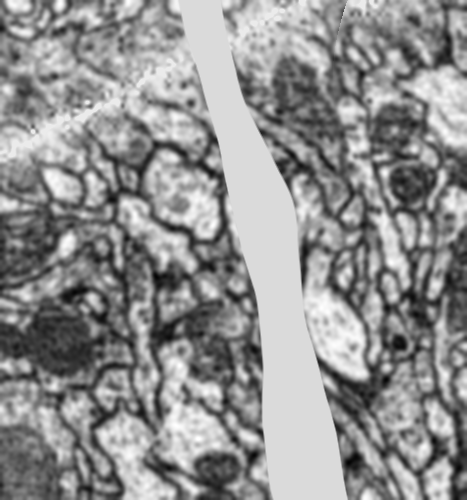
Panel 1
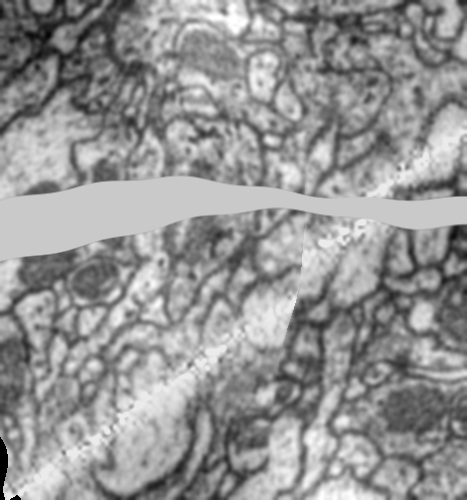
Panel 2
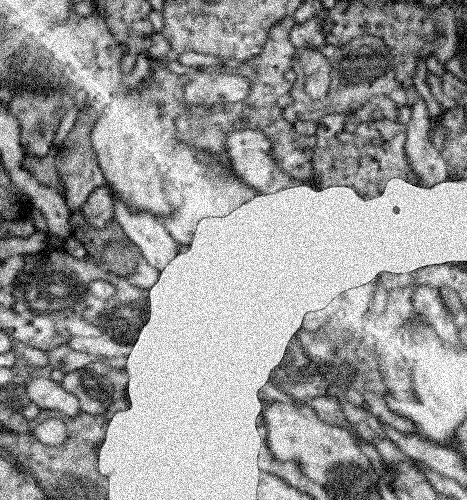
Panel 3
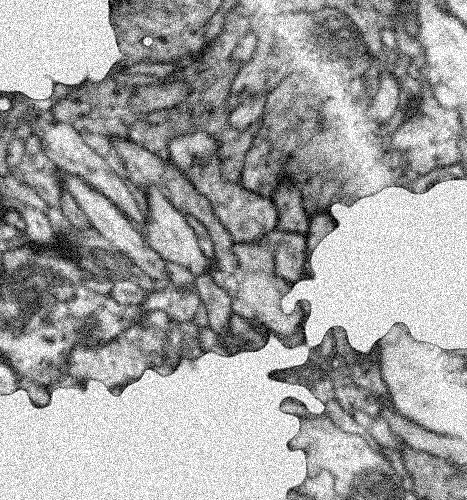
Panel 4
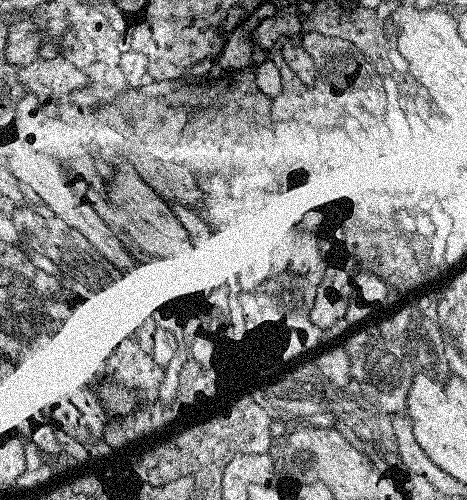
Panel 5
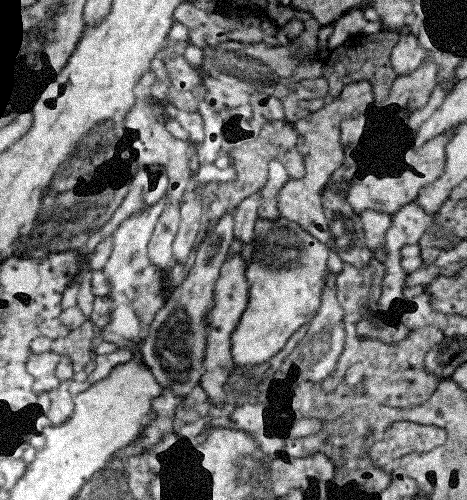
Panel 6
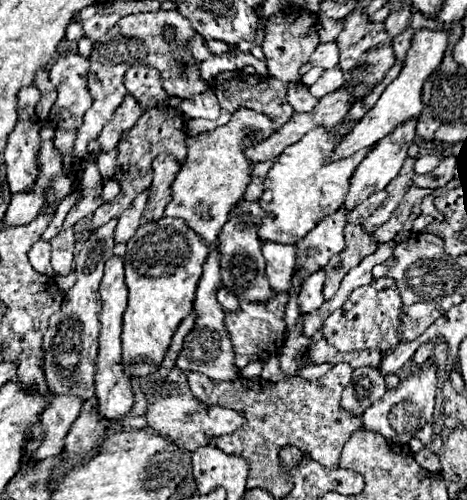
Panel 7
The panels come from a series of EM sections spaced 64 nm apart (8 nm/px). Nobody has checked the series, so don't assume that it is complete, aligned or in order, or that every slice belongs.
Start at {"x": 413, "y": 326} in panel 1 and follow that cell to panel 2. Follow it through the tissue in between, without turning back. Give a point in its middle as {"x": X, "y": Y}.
{"x": 69, "y": 394}

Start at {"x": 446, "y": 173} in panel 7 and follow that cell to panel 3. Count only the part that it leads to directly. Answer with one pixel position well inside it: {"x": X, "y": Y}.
{"x": 39, "y": 121}

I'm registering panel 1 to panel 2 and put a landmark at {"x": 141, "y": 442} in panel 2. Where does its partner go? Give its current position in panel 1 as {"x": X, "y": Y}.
{"x": 357, "y": 362}

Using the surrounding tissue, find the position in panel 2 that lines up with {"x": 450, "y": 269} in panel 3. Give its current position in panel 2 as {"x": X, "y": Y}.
{"x": 126, "y": 328}

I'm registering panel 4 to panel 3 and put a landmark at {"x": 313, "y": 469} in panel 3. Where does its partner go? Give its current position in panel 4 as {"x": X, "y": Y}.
{"x": 335, "y": 480}

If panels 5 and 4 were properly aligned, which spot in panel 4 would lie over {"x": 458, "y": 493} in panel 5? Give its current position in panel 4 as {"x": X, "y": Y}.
{"x": 441, "y": 448}

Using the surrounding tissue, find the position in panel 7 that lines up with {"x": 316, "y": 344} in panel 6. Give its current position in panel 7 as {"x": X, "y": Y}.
{"x": 202, "y": 341}

